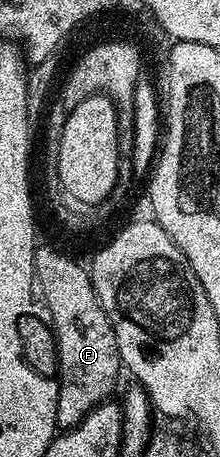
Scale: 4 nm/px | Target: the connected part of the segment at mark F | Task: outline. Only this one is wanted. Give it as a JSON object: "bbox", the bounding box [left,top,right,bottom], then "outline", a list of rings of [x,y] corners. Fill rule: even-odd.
{"bbox":[34,247,123,429],"outline":[[[54,247],[34,248],[34,282],[40,292],[40,298],[45,303],[50,314],[50,323],[54,328],[54,337],[58,340],[58,404],[56,405],[56,421],[59,428],[69,429],[75,427],[93,407],[107,402],[118,383],[118,371],[123,370],[122,358],[116,345],[116,333],[100,305],[90,284],[90,273],[85,266],[82,267],[70,255],[57,251]]]}

